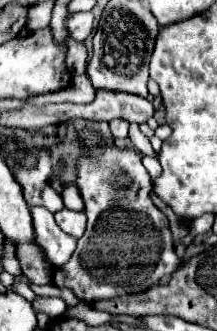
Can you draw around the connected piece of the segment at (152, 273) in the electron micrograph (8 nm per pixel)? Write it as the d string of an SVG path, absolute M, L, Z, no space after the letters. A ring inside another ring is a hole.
M91 128L79 130L77 136L79 136L79 146L83 150L83 156L77 162L75 184L81 192L83 202L85 202L87 230L77 240L77 250L73 252L69 262L53 270L53 284L57 288L63 288L63 286L71 288L75 292L75 296L83 302L85 300L95 302L95 300L101 300L101 298L113 298L113 296L121 296L121 294L147 290L149 286L159 282L161 276L171 276L179 266L179 258L177 258L175 248L173 248L173 234L171 234L171 228L169 228L169 220L149 198L151 176L147 174L147 170L141 164L143 156L135 148L115 146L113 140L109 140L107 136L103 136L103 134L99 134ZM109 166L111 166L111 172L121 168L121 170L133 174L133 188L121 190L121 192L109 188L109 184L105 182L105 176L109 174L109 170L107 170Z

